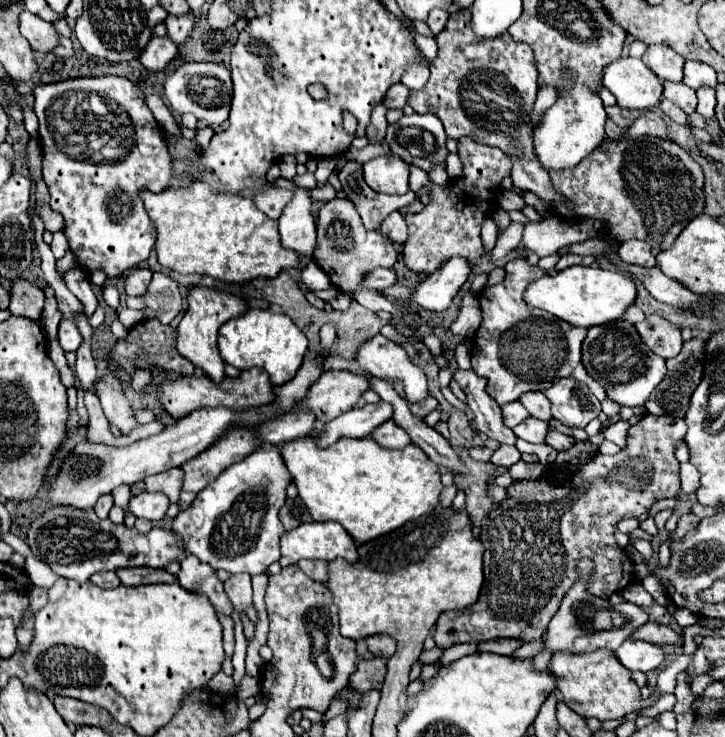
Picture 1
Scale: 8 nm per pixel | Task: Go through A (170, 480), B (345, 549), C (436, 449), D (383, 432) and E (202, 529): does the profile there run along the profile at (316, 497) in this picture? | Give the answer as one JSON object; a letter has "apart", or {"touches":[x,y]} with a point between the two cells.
{"A":"apart","B":{"touches":[341,526]},"C":{"touches":[425,453]},"D":{"touches":[384,446]},"E":{"touches":[285,463]}}

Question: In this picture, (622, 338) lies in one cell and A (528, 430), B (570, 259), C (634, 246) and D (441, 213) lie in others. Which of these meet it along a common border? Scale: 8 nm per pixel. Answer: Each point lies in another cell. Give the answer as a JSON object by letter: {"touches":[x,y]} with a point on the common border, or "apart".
{"A":"apart","B":"apart","C":"apart","D":"apart"}

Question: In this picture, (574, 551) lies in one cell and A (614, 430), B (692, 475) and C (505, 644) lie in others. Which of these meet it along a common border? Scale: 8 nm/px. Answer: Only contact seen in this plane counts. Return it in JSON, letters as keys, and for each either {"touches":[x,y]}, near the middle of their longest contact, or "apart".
{"A":{"touches":[626,438]},"B":{"touches":[679,479]},"C":{"touches":[502,637]}}

